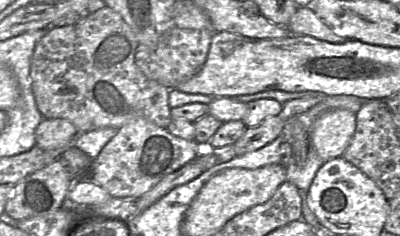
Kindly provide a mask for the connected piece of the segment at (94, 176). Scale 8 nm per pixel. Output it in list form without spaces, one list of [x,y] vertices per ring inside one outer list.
[[[147,119],[132,120],[118,130],[91,163],[90,180],[104,188],[111,197],[138,199],[167,175],[179,170],[202,152],[196,140],[171,134]]]

